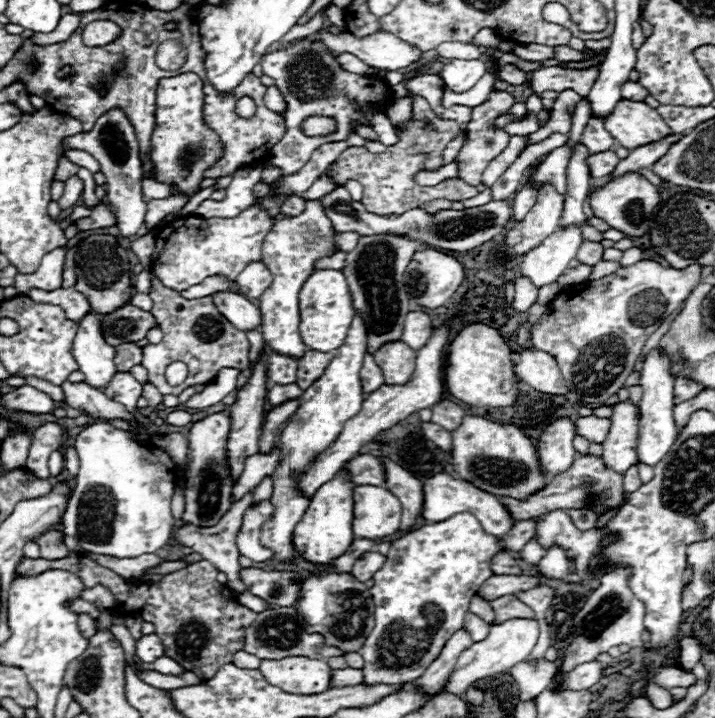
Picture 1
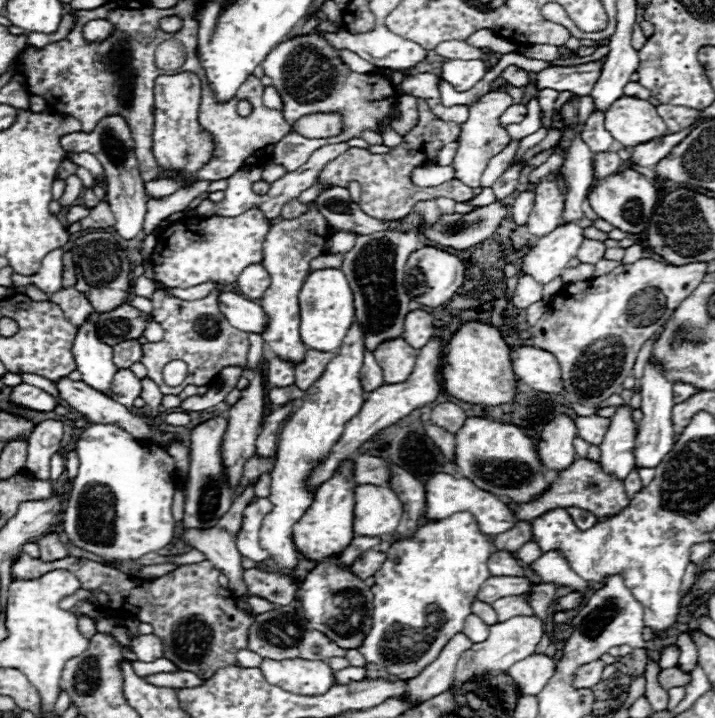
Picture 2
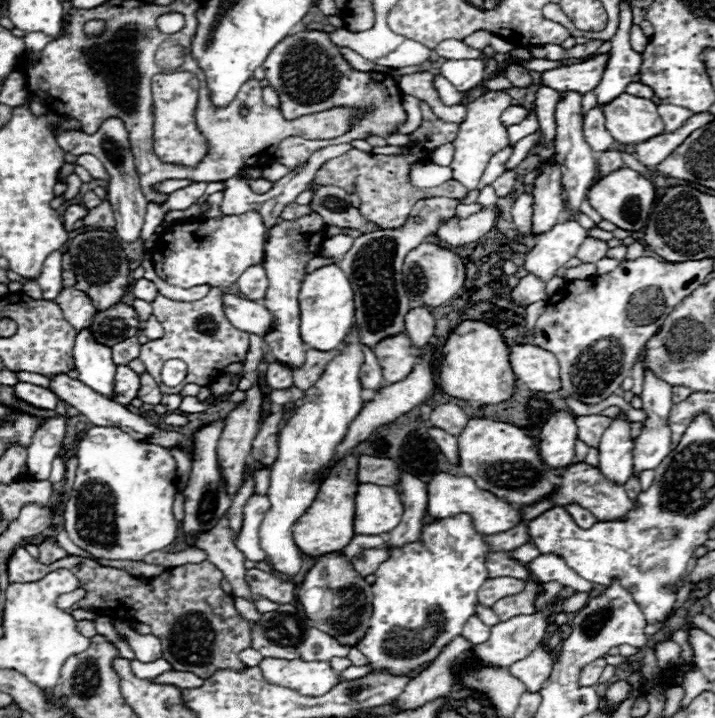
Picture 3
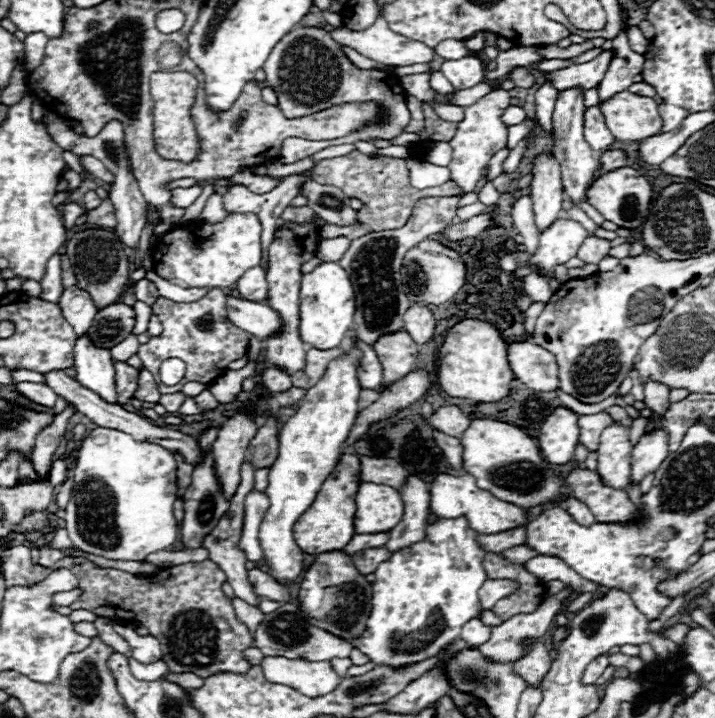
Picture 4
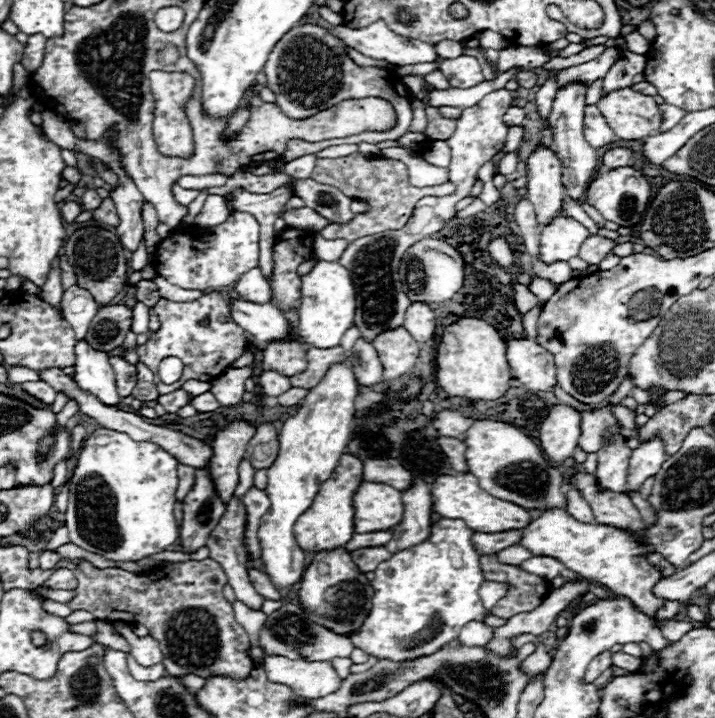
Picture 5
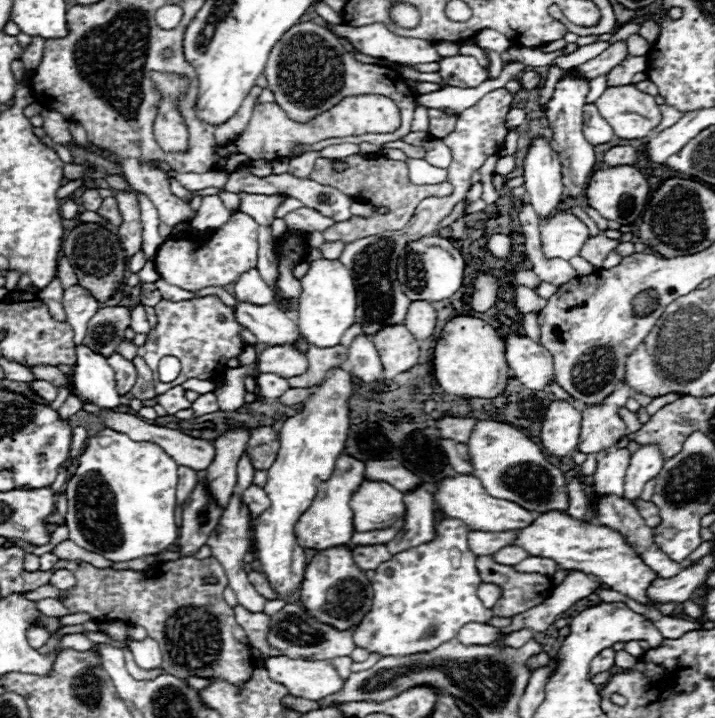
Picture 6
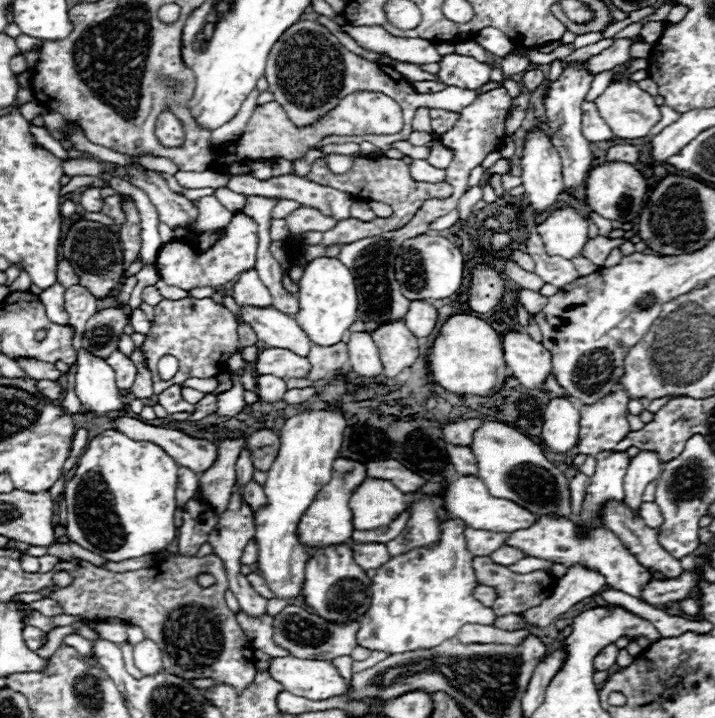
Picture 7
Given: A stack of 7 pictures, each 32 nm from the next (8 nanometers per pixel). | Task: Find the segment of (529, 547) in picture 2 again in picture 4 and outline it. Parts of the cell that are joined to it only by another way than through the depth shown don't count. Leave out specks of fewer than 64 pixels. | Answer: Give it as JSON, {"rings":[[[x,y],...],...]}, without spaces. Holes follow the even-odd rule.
{"rings":[[[526,544],[516,546],[508,552],[504,552],[504,556],[510,560],[510,562],[516,562],[516,564],[524,564],[532,558],[536,558],[536,552],[532,552],[532,548],[528,548]]]}

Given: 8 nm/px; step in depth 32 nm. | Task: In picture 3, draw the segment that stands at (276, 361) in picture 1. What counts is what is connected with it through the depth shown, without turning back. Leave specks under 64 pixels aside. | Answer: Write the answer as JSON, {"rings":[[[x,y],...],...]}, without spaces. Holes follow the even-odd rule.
{"rings":[[[270,362],[264,374],[264,384],[270,390],[282,390],[282,388],[290,388],[292,386],[292,370],[286,364],[280,362]]]}

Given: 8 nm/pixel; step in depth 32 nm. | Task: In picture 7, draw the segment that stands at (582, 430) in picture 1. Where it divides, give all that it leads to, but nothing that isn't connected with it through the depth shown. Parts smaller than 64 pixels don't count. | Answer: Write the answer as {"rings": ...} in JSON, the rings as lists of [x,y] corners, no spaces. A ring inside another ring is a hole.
{"rings":[[[618,388],[600,404],[592,408],[580,408],[580,438],[576,448],[566,454],[566,462],[572,462],[574,454],[596,456],[602,450],[612,450],[628,432],[628,422],[624,418],[628,404],[628,394],[624,388]]]}

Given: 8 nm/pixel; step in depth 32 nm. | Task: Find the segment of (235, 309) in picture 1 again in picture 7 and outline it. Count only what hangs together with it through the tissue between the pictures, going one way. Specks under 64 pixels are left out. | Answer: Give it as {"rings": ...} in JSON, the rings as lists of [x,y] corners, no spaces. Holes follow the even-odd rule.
{"rings":[[[242,306],[240,318],[244,324],[248,324],[254,330],[258,340],[264,342],[266,346],[288,348],[300,356],[306,356],[312,346],[312,342],[296,324],[296,320],[272,306],[268,308]]]}

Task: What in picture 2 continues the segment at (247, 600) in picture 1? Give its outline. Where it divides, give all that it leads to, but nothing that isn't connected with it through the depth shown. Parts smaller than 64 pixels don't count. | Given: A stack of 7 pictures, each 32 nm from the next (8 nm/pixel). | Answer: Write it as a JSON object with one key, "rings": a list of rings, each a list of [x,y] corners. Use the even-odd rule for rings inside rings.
{"rings":[[[242,596],[242,600],[248,602],[248,606],[250,606],[256,614],[262,614],[262,612],[274,608],[274,604],[270,604],[270,602],[264,600],[264,598],[258,598],[258,596]]]}

